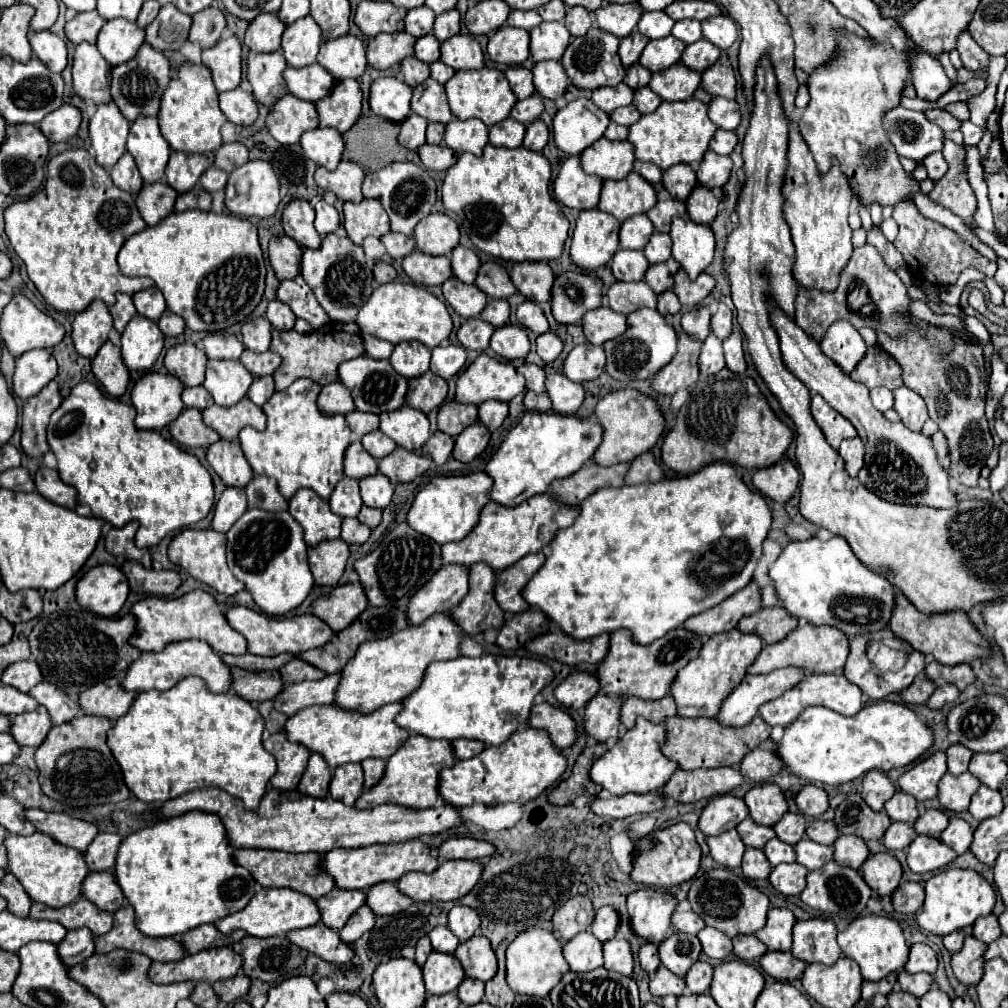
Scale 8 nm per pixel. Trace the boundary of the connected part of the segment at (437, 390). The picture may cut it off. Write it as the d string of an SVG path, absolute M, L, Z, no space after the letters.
M426 372L418 378L408 380L406 404L416 408L416 410L422 410L424 414L428 414L430 410L438 408L444 402L446 392L448 392L446 380L432 374L432 372Z

